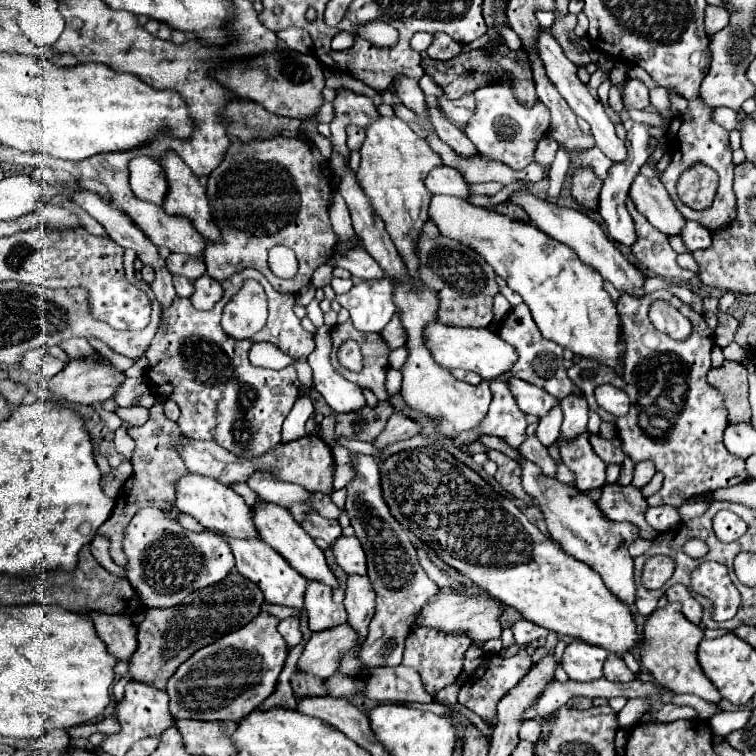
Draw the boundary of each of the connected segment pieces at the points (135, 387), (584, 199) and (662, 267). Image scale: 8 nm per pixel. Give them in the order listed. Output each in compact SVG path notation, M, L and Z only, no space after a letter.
M127 378L123 384L119 384L119 388L115 390L113 400L119 406L131 406L133 400L147 390L147 380L145 378Z
M577 168L571 174L571 192L573 198L583 204L585 208L597 210L597 200L599 200L599 190L601 190L601 180L595 176L593 168Z
M627 198L627 210L635 220L637 240L631 246L631 252L635 254L639 264L661 278L691 280L695 274L677 264L677 252L669 246L667 236L661 234L657 228L653 228L649 220L635 210L635 204L629 198Z

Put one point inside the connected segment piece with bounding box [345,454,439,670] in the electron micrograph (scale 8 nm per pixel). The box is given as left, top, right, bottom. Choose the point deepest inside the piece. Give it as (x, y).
(402, 587)

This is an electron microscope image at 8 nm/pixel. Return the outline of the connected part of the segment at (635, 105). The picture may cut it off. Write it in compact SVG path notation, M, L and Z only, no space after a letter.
M627 80L623 88L623 106L625 110L643 110L649 106L649 92L641 80Z

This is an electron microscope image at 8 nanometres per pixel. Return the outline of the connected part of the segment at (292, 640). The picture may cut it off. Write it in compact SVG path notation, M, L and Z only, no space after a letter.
M291 616L291 618L285 618L279 622L279 634L285 638L289 648L297 646L303 638L303 634L299 630L299 622L301 622L301 616Z

